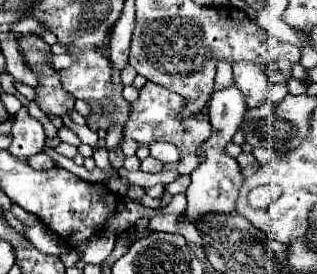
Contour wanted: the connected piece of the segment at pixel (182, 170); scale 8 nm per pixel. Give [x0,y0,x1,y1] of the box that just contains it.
[177,152,201,174]

